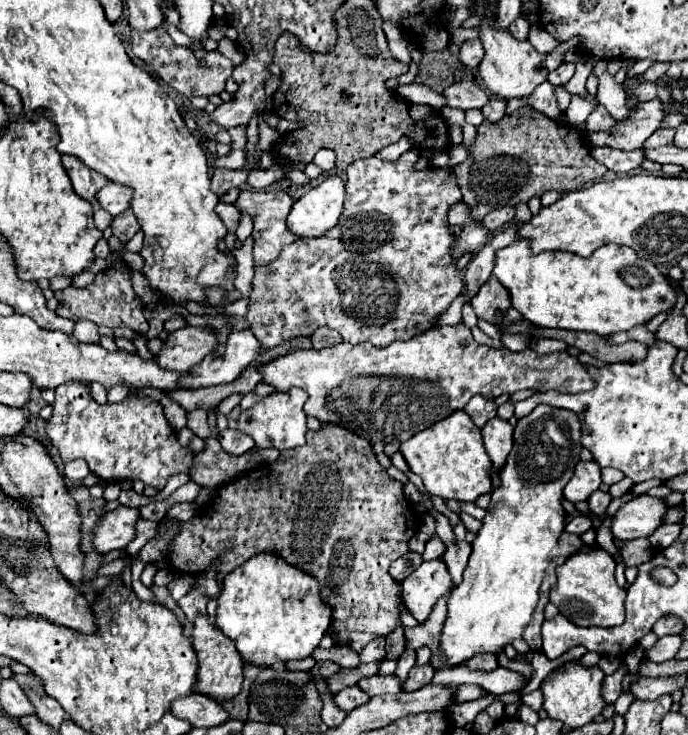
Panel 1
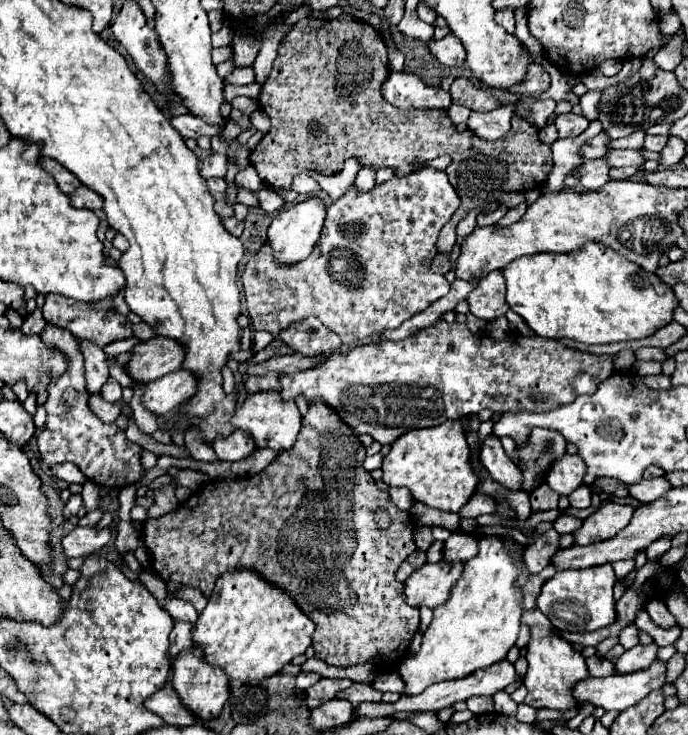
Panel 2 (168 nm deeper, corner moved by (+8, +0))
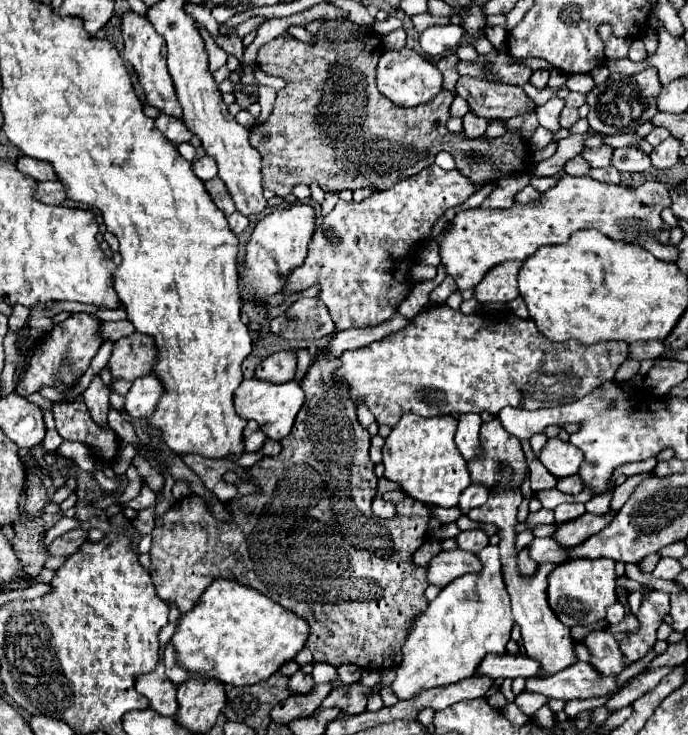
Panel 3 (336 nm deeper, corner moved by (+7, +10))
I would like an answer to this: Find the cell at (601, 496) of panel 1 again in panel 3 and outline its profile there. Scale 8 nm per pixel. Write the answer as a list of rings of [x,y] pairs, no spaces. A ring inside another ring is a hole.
[[[579,475],[563,477],[557,481],[557,489],[563,493],[579,493],[579,491],[583,491],[583,481]]]

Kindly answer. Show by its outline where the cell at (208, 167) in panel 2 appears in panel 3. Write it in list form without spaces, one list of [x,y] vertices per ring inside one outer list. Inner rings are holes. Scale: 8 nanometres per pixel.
[[[203,155],[203,157],[195,159],[191,167],[193,167],[193,173],[195,173],[195,177],[199,177],[201,181],[209,181],[211,177],[215,177],[215,175],[217,175],[215,161],[213,161],[211,157],[207,157],[207,155]]]

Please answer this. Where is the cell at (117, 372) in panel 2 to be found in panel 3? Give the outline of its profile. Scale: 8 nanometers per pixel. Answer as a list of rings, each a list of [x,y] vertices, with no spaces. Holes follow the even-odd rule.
[[[155,375],[139,377],[133,381],[133,387],[125,395],[123,411],[133,419],[147,419],[155,409],[161,393],[163,393],[163,385]]]

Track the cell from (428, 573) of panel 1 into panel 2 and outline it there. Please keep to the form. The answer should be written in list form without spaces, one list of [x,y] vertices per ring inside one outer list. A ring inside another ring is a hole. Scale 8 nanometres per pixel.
[[[426,563],[404,581],[404,595],[410,607],[438,607],[446,603],[452,587],[462,575],[462,563]]]

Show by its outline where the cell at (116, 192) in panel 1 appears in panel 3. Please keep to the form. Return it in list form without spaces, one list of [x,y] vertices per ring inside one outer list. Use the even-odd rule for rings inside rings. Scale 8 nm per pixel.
[[[39,181],[37,187],[35,187],[35,193],[33,197],[37,201],[43,201],[47,205],[61,205],[65,199],[67,199],[67,193],[63,191],[65,187],[59,185],[59,181]]]

